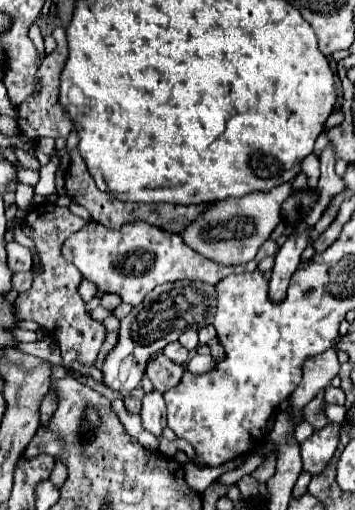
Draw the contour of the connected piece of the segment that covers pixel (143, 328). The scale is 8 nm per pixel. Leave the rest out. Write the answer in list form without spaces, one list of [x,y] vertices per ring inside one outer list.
[[[186,279],[178,283],[158,285],[152,293],[146,295],[146,299],[140,305],[132,309],[128,317],[122,319],[118,331],[120,335],[118,345],[110,351],[102,367],[104,385],[114,391],[134,389],[140,383],[148,357],[154,351],[162,351],[170,341],[178,341],[178,337],[190,327],[194,331],[200,331],[202,327],[210,325],[214,321],[214,313],[216,313],[216,295],[212,285]]]

